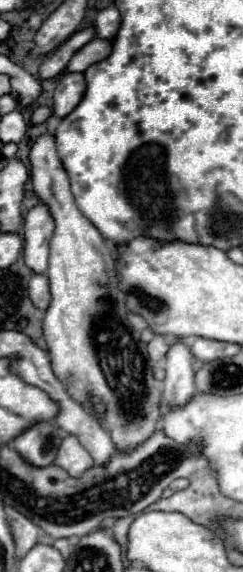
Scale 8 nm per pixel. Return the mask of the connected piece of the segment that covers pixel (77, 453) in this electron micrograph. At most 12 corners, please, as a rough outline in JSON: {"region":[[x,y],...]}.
{"region":[[64,437],[54,465],[72,477],[94,465],[78,437]]}

